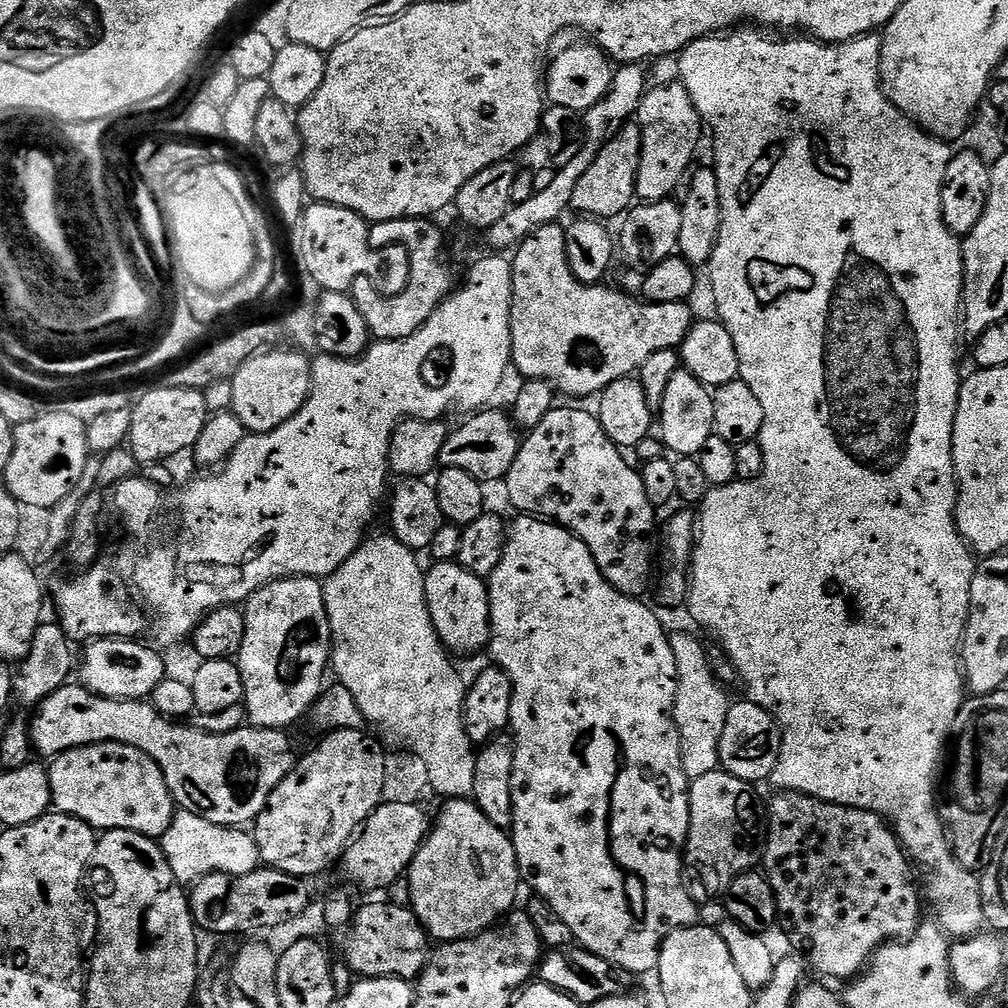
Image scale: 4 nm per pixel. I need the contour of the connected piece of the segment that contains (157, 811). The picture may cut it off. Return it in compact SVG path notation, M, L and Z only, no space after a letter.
M87 744L81 748L72 748L61 756L55 757L47 765L50 778L50 790L55 811L64 812L67 816L86 822L91 828L101 833L114 830L130 830L143 836L161 838L171 826L177 814L178 805L172 799L166 786L166 778L154 762L142 750L134 750L134 746L125 744Z

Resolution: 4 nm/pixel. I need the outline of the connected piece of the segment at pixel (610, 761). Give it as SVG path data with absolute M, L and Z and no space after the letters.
M523 514L515 517L517 520L510 524L506 532L506 543L504 545L504 557L500 559L500 564L493 570L488 585L488 601L490 602L490 622L492 623L492 634L490 637L490 653L494 659L495 667L500 668L510 678L512 683L512 701L510 702L510 735L516 746L514 754L514 774L512 775L512 826L510 835L512 845L516 851L516 861L520 867L520 875L523 883L528 884L533 888L535 895L547 902L554 910L554 914L558 914L558 918L562 918L562 922L566 922L566 926L570 926L575 943L579 947L592 952L595 956L601 956L607 964L613 969L623 970L629 974L635 972L655 973L656 963L660 957L660 947L662 942L673 932L679 928L691 928L698 920L698 904L697 901L692 901L690 893L684 889L684 872L686 876L686 845L688 843L688 831L690 830L690 802L688 801L688 790L690 781L688 776L682 770L682 754L680 753L680 735L676 729L676 722L673 713L676 711L676 679L678 678L678 670L674 662L674 650L669 633L664 633L664 628L660 625L660 620L647 608L643 603L643 599L635 596L627 596L619 592L613 584L608 581L602 574L602 570L598 570L598 562L594 562L594 558L590 554L590 550L581 542L578 537L565 530L558 523L550 520L542 520L534 516L526 516Z

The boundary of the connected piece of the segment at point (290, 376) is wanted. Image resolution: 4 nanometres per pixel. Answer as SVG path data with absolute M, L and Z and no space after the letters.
M277 348L252 356L232 376L234 398L230 411L242 422L245 433L270 432L280 426L308 401L312 389L312 360L291 348Z

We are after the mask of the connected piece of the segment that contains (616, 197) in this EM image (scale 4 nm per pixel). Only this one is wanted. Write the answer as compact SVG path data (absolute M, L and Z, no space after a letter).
M635 122L625 123L602 146L598 158L594 158L594 166L582 174L578 186L574 186L574 198L572 208L580 211L579 215L584 218L595 218L601 222L609 222L617 216L623 217L633 207L637 199L636 179L638 178L638 166L640 165L640 151L642 150L642 134L640 125Z

